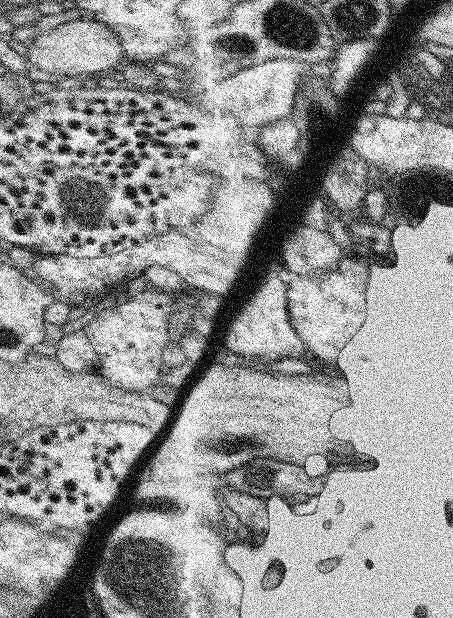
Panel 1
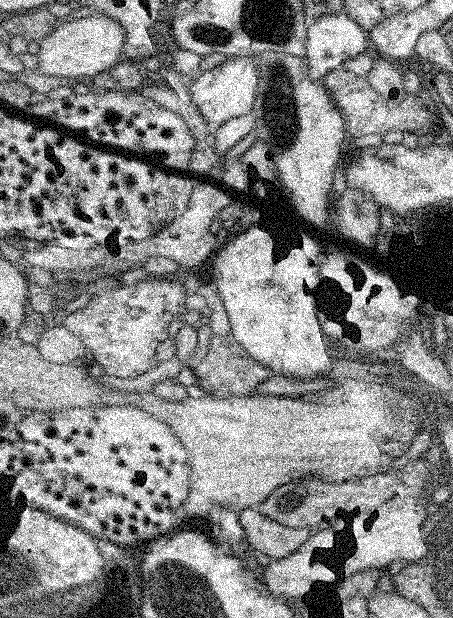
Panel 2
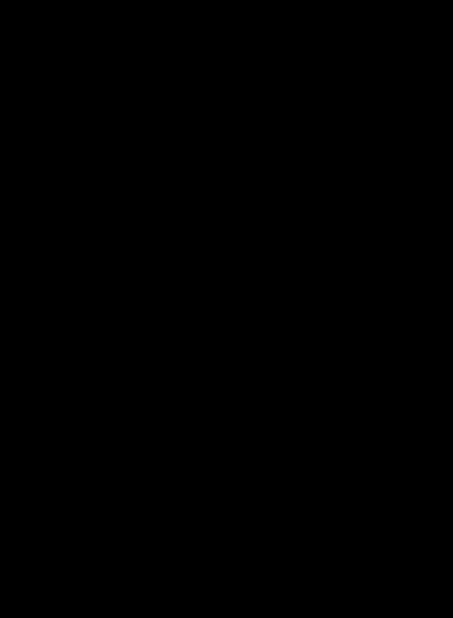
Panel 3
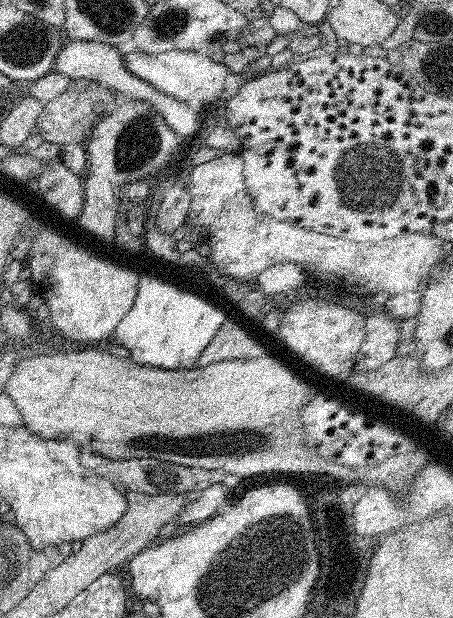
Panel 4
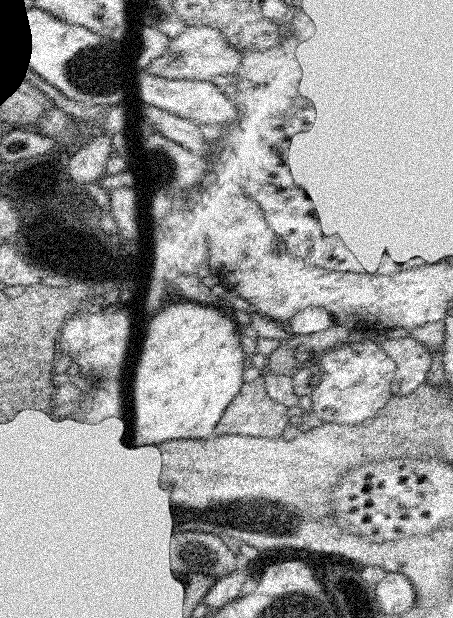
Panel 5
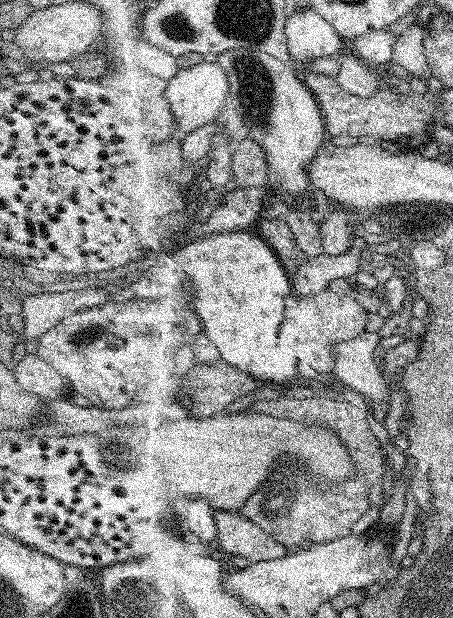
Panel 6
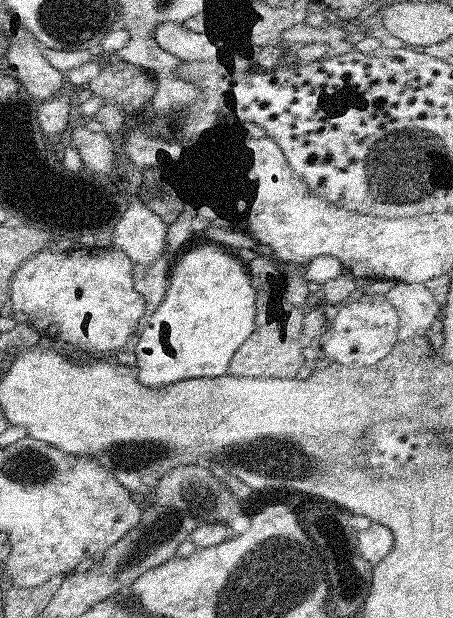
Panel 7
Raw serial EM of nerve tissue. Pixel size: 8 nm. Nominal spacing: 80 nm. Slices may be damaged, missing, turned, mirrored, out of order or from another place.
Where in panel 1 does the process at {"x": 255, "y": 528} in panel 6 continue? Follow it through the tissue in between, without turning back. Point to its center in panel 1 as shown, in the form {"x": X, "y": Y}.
{"x": 263, "y": 516}

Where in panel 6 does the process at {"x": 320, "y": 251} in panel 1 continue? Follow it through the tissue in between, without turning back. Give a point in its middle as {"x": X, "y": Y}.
{"x": 313, "y": 278}

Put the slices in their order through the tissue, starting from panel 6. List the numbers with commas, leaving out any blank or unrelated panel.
6, 2, 1, 4, 5, 7

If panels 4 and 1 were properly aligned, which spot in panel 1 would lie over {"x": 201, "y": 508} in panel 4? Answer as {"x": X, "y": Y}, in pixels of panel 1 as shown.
{"x": 218, "y": 514}

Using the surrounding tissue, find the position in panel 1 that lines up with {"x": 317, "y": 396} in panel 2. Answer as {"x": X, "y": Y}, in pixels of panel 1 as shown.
{"x": 275, "y": 372}

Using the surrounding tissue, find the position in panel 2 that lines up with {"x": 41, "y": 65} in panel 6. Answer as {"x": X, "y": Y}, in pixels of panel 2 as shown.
{"x": 70, "y": 81}

